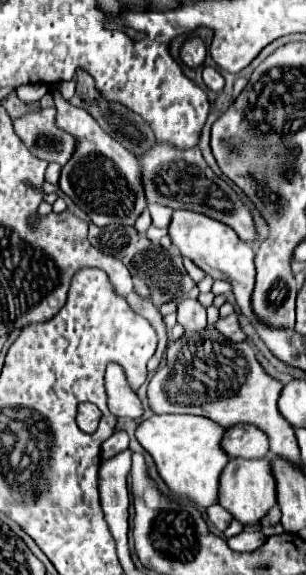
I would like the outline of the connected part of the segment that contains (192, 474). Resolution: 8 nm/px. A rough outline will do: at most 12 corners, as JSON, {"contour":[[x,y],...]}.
{"contour":[[152,415],[136,439],[170,491],[218,501],[224,427]]}

